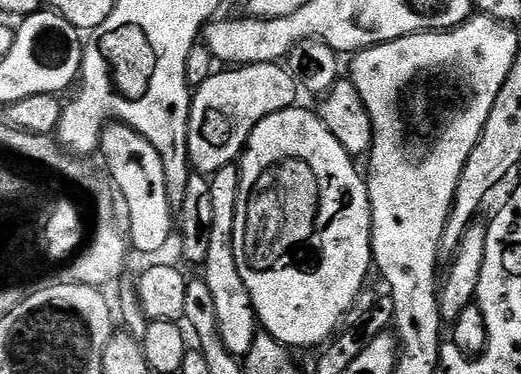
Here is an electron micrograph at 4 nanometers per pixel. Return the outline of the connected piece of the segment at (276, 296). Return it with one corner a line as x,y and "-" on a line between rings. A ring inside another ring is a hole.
294,105
294,106
291,106
291,107
288,107
288,108
287,108
287,110
285,110
285,111
280,111
280,112
279,112
279,113
271,113
271,117
267,117
267,118
266,118
266,119
264,119
264,120
263,120
263,121
259,121
259,125
255,125
255,129
254,129
254,130
253,130
253,132
252,132
252,133
251,133
251,137
250,137
250,138
249,138
249,140
247,140
247,142
246,142
246,143
245,143
245,149
244,149
244,151
242,151
242,152
241,152
241,154
240,154
240,156
239,156
239,170
240,170
240,172
241,172
241,180
240,180
240,181
239,181
239,201
238,201
238,202
237,202
237,212
236,212
236,213
235,213
235,229
234,229
234,230
233,230
233,244
234,244
234,245
235,245
235,261
236,261
236,262
237,262
237,268
238,268
238,269
239,269
239,274
241,274
241,275
242,275
242,276
243,276
243,285
247,285
247,293
251,293
251,301
252,301
252,302
253,302
253,308
254,308
254,309
255,309
255,313
256,313
256,314
257,314
257,321
258,321
258,324
260,324
260,326
261,326
261,327
262,327
262,328
263,328
263,331
264,331
264,334
267,334
267,335
270,335
270,336
271,336
271,338
273,338
273,339
277,339
277,340
278,340
278,341
279,341
279,342
281,342
281,343
284,343
284,344
285,344
285,346
286,346
286,348
289,348
289,349
294,349
294,348
293,348
293,347
313,347
313,346
315,346
315,345
316,345
316,343
321,343
321,342
322,342
322,343
321,343
321,344
324,344
324,343
325,343
325,342
326,342
326,340
328,340
328,339
329,339
329,338
330,338
330,336
332,336
332,335
333,335
333,334
334,334
334,332
336,332
336,331
337,331
337,330
338,330
338,328
337,328
337,329
336,329
336,327
337,327
337,326
339,326
339,325
340,325
340,323
341,323
341,318
343,318
343,317
344,317
344,315
345,315
345,314
347,314
347,313
348,313
348,311
349,311
349,310
351,310
351,309
352,309
352,310
354,310
354,307
355,307
355,304
356,304
356,301
357,301
357,296
358,296
358,295
360,295
360,294
362,294
362,291
363,291
363,288
364,288
364,287
361,287
361,286
363,286
363,285
364,285
364,283
365,283
365,278
367,278
367,277
368,277
368,275
369,275
369,271
370,271
370,275
371,275
371,268
372,268
372,267
373,267
373,250
372,250
372,249
371,249
371,205
370,205
370,204
369,204
369,185
368,185
368,182
367,182
367,179
366,179
366,176
365,176
365,175
364,175
364,174
362,174
362,172
361,172
361,175
360,175
360,173
359,173
359,172
357,172
357,167
356,167
356,165
355,165
355,164
353,164
353,163
356,163
356,162
355,162
355,159
354,159
354,156
352,156
352,155
349,155
349,154
348,154
348,153
347,153
347,149
343,149
343,145
339,145
339,141
335,141
335,137
334,137
334,136
333,136
333,134
332,134
332,133
331,133
331,132
329,132
329,130
328,130
328,129
327,129
327,125
323,125
323,121
322,121
322,120
321,120
321,117
320,117
320,114
317,114
317,113
314,113
314,112
313,112
313,115
312,115
312,113
311,113
311,112
309,112
309,111
304,111
304,109
303,109
303,108
301,108
301,105

